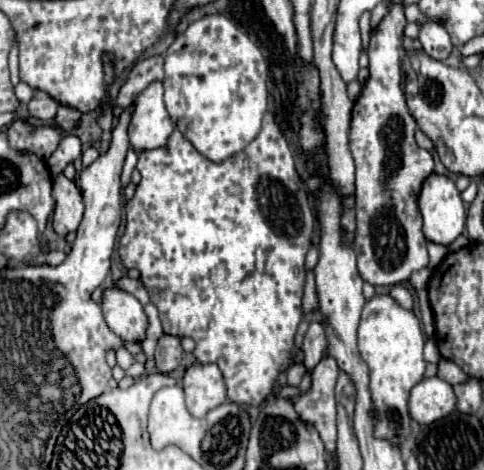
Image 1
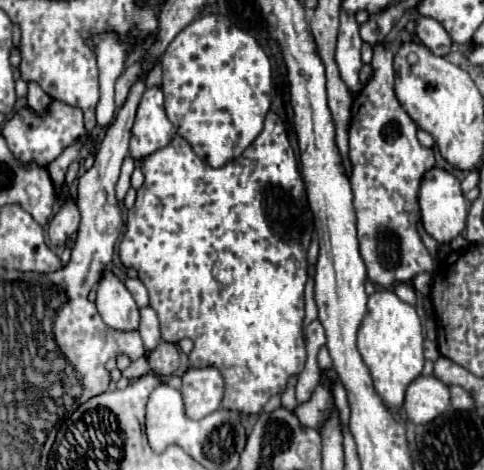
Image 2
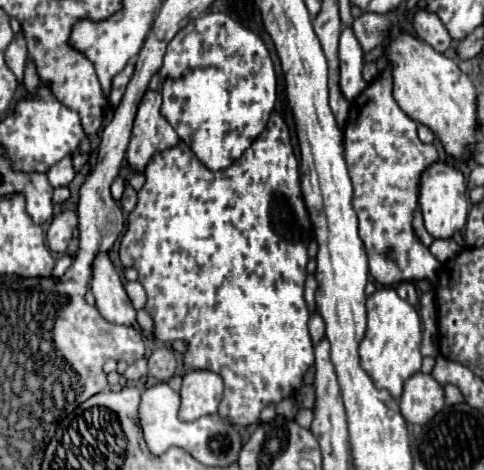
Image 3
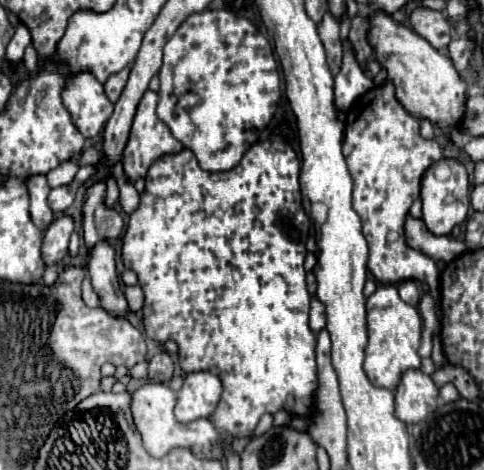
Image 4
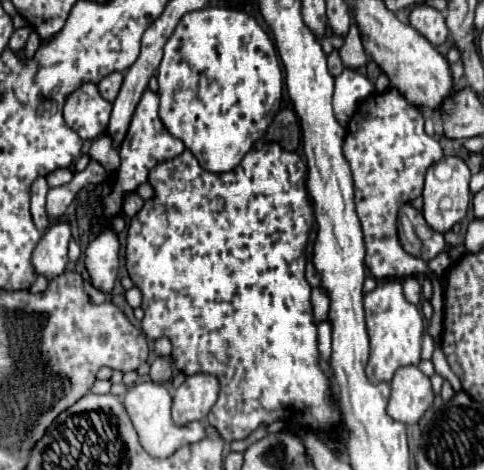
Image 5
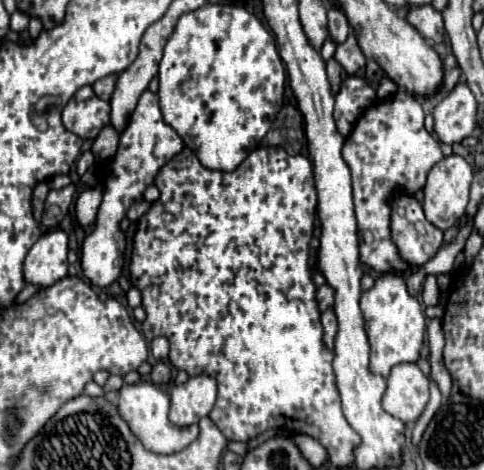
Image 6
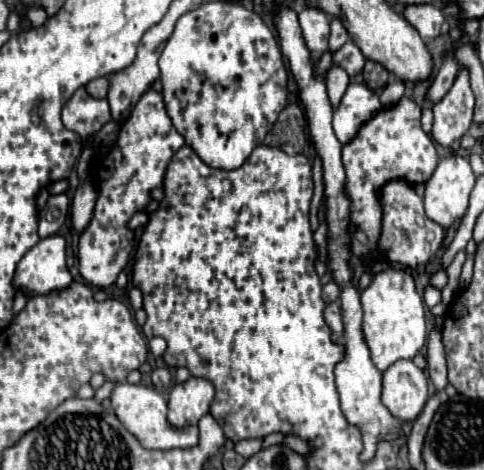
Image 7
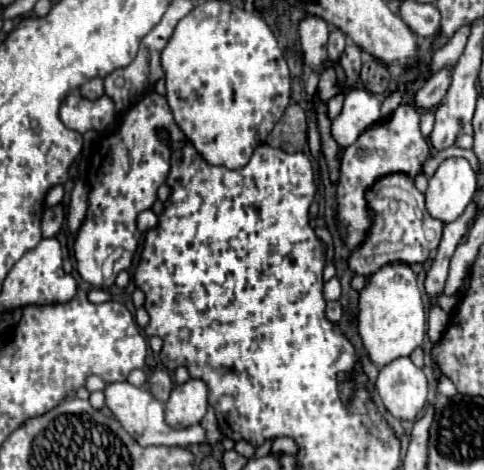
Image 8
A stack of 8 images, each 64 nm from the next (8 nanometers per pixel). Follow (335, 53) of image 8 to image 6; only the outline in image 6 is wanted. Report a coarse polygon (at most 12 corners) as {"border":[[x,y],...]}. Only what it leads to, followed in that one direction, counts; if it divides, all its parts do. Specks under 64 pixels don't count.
{"border":[[334,6],[328,8],[328,30],[336,44],[350,34],[346,16]]}

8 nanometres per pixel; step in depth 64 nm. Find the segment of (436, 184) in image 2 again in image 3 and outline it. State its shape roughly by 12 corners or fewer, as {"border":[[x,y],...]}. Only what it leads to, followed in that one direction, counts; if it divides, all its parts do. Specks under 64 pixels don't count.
{"border":[[434,162],[420,180],[420,210],[432,238],[466,224],[464,174]]}

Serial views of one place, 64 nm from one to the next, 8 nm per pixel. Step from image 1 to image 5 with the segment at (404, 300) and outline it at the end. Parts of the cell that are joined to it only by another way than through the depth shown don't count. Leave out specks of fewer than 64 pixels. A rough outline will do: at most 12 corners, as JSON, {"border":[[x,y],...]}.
{"border":[[414,276],[402,282],[404,296],[412,304],[420,302],[420,282]]}

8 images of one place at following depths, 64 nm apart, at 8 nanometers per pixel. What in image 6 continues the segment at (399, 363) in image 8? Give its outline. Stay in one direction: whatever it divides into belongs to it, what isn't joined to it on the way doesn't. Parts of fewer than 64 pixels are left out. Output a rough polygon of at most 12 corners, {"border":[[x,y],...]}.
{"border":[[396,364],[386,378],[384,410],[416,422],[430,396],[416,364]]}

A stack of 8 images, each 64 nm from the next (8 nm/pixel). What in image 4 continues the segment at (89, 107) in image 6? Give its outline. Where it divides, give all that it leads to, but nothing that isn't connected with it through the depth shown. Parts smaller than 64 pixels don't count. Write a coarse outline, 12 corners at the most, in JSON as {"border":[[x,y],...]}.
{"border":[[88,72],[68,80],[64,108],[84,138],[112,114],[102,84]]}

